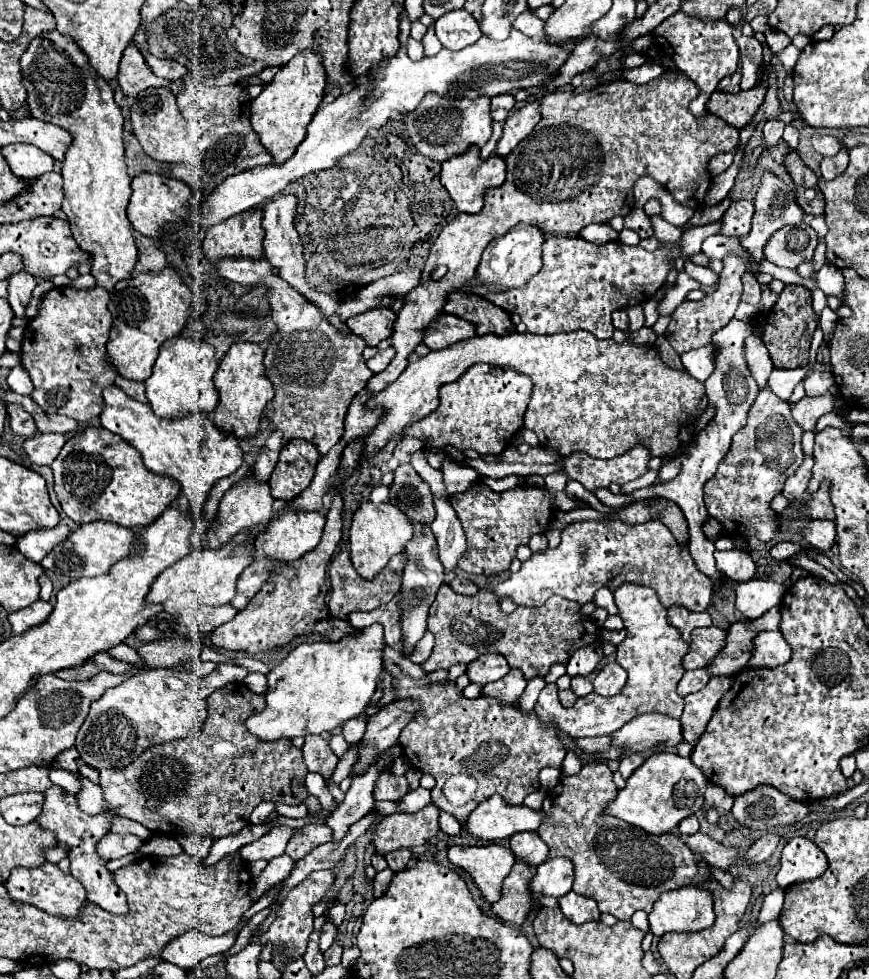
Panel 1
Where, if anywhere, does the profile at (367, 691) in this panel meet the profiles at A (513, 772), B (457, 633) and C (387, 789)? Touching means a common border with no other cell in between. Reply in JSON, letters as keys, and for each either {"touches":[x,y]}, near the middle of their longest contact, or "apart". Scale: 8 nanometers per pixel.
{"A":{"touches":[382,658]},"B":"apart","C":"apart"}

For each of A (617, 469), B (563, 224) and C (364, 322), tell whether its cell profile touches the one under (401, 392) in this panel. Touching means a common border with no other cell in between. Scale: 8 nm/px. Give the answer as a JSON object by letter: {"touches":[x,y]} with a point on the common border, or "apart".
{"A":{"touches":[614,456]},"B":{"touches":[377,408]},"C":"apart"}

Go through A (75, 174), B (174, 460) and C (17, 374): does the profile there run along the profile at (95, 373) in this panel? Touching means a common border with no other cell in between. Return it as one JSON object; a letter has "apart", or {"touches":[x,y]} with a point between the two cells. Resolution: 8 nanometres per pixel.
{"A":{"touches":[103,288]},"B":{"touches":[103,398]},"C":{"touches":[29,378]}}

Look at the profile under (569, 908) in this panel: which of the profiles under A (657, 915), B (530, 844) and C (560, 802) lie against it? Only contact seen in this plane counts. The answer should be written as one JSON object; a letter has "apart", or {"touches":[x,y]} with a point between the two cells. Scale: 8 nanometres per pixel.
{"A":"apart","B":"apart","C":{"touches":[589,898]}}

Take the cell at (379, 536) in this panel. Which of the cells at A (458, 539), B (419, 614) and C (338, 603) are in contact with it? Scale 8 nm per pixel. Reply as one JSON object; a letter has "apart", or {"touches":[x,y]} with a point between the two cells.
{"A":"apart","B":{"touches":[407,541]},"C":{"touches":[379,569]}}

